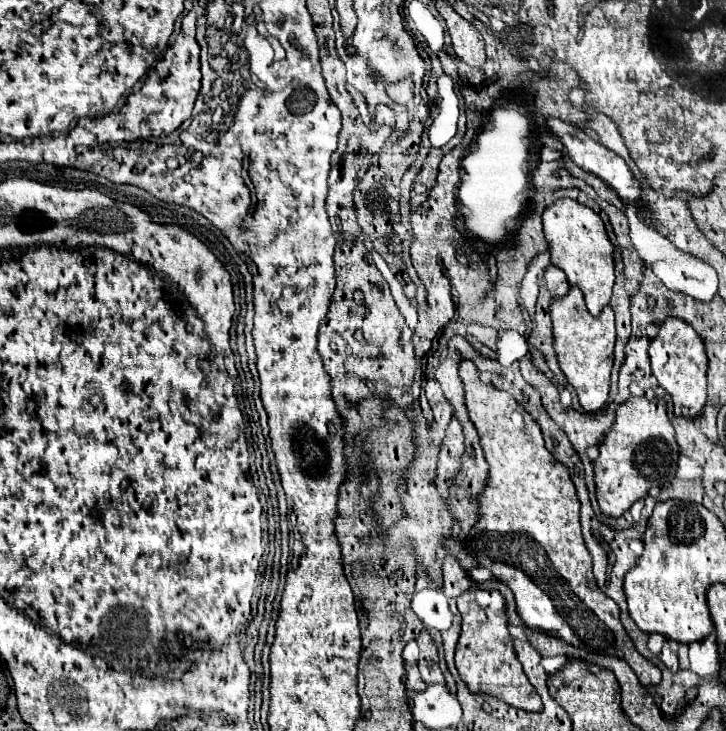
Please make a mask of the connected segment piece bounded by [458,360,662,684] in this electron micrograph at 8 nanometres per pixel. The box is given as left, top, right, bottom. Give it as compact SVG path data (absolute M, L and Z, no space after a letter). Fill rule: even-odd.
M460 360L458 376L464 384L464 398L468 416L480 436L480 446L488 462L488 480L478 494L478 522L470 528L470 534L462 540L468 556L472 556L478 566L490 570L496 580L504 582L516 600L516 610L524 624L532 630L548 632L564 638L568 644L594 650L600 654L616 656L628 662L636 672L640 684L660 684L662 672L650 660L646 660L632 644L620 622L620 610L612 598L608 598L594 580L592 560L584 546L580 532L580 502L576 496L574 482L570 480L568 468L560 464L544 446L542 432L538 424L528 416L528 412L504 390L484 384L478 378L478 370L470 360Z

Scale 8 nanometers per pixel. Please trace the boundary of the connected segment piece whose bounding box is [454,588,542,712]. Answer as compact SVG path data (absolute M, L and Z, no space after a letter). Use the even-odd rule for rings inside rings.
M468 590L458 598L458 610L462 614L462 632L456 644L456 668L472 694L494 696L514 708L526 712L540 712L542 700L534 686L528 682L508 634L508 620L504 610L504 598L496 590Z

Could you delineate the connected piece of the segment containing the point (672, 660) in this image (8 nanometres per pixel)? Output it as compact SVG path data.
M668 642L664 644L664 648L660 650L658 656L660 656L660 660L664 662L666 668L670 668L672 672L678 672L678 658L676 658L676 654L670 650L670 644L668 644Z

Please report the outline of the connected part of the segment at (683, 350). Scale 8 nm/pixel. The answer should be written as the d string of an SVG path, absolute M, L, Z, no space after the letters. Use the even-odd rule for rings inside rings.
M666 318L660 324L656 338L650 340L648 354L650 354L652 374L658 378L658 384L672 396L674 416L698 418L706 404L706 368L708 368L708 358L704 352L702 338L684 320Z

